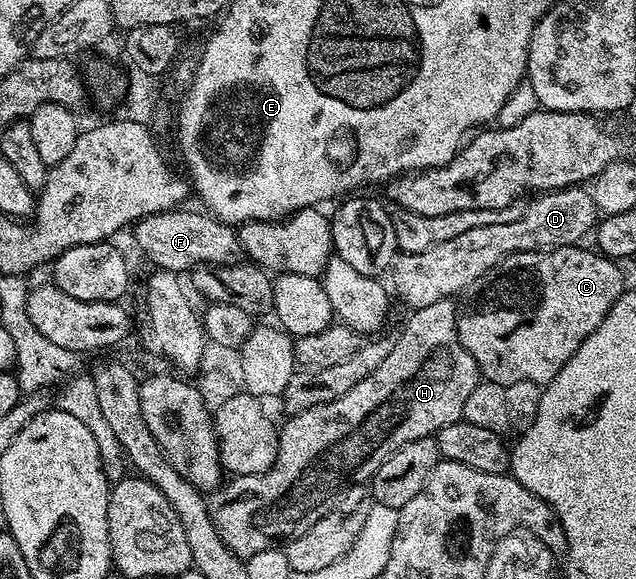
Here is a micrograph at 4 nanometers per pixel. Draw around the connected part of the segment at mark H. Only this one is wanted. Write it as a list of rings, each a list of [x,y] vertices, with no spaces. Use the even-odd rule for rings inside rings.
[[[453,298],[441,299],[427,307],[411,310],[410,320],[403,325],[402,332],[396,335],[388,357],[384,357],[384,361],[380,361],[380,365],[376,365],[376,369],[372,369],[364,381],[356,381],[356,385],[352,385],[352,389],[348,389],[348,393],[338,399],[291,414],[290,420],[281,424],[278,460],[274,466],[262,472],[257,480],[258,491],[242,495],[239,499],[230,499],[213,512],[220,537],[234,553],[246,560],[252,557],[252,553],[260,553],[275,546],[281,535],[289,536],[295,530],[294,518],[297,515],[310,515],[311,520],[319,519],[327,510],[326,502],[333,497],[334,487],[342,491],[346,483],[365,484],[373,479],[376,469],[384,465],[393,451],[405,443],[433,436],[444,425],[462,419],[464,401],[468,401],[472,389],[476,389],[480,372],[472,353],[460,345],[460,311],[454,302]]]

